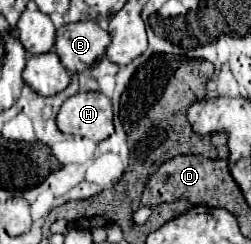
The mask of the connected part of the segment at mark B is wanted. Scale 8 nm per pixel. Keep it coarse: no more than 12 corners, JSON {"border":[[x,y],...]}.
{"border":[[94,20],[56,30],[54,52],[70,72],[104,56],[110,34]]}

